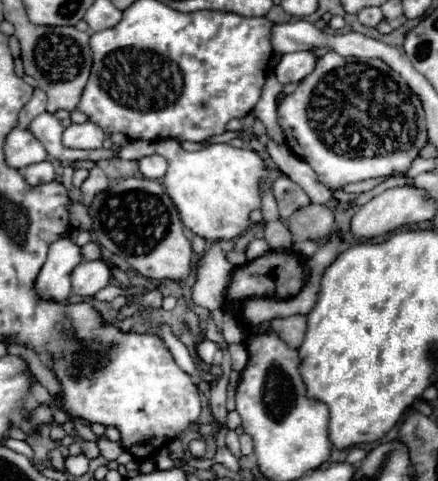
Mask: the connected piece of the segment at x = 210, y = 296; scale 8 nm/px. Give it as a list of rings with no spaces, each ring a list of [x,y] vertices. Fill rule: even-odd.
[[[212,244],[196,266],[196,284],[192,288],[194,302],[206,306],[210,312],[220,310],[232,270],[234,266],[222,254],[220,244]]]

